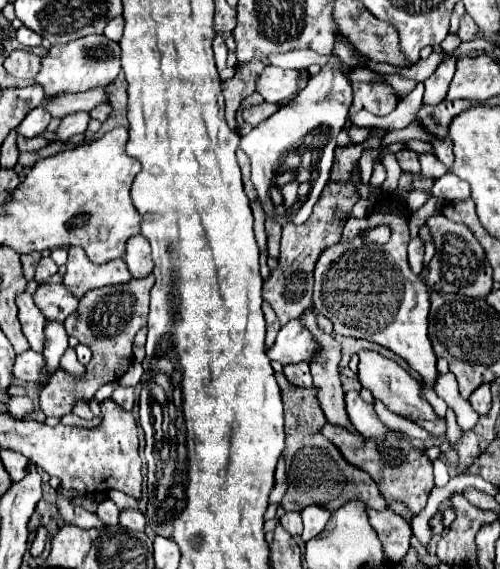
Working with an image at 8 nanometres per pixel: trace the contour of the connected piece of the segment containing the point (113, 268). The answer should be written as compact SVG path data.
M81 247L69 249L67 273L63 277L63 283L79 299L91 289L105 287L105 285L119 285L119 283L127 283L131 279L133 279L133 275L129 273L123 259L113 259L111 263L95 265L87 259L87 255Z

